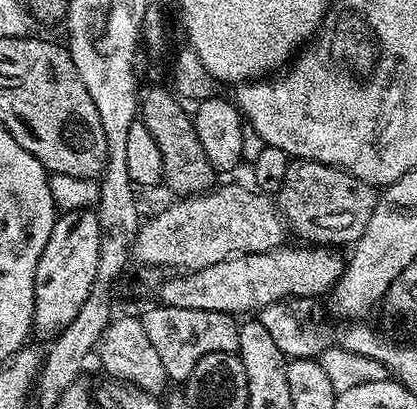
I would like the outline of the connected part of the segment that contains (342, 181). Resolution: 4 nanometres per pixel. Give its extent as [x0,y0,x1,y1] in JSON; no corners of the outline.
[275,161,378,248]

